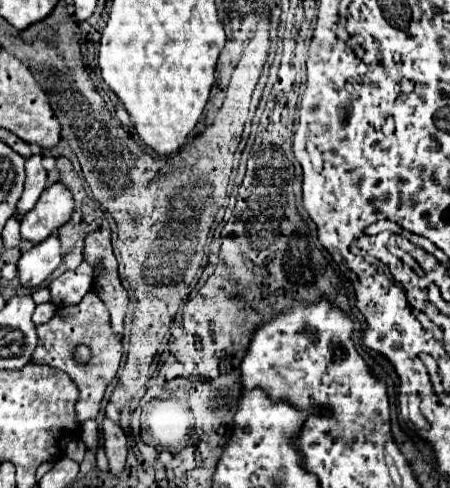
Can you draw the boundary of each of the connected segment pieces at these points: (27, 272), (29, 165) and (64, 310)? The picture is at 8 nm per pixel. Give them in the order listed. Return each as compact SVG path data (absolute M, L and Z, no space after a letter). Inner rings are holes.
M51 235L39 245L31 247L19 259L17 273L21 285L29 289L43 285L49 279L49 275L59 267L59 263L61 263L61 245L57 235Z
M33 155L27 159L25 163L25 191L23 191L23 197L19 199L19 205L17 205L17 219L21 221L23 215L27 211L31 211L39 199L39 195L43 193L43 189L47 187L47 171L45 167L41 165L41 155Z
M91 289L79 305L59 307L51 321L37 327L37 335L39 335L39 343L33 353L33 363L45 363L63 369L79 389L79 401L75 405L79 425L83 425L87 419L95 419L99 413L99 403L103 399L103 393L119 369L121 351L123 351L121 337L111 331L109 315L103 301ZM77 345L87 345L91 349L91 361L87 365L75 363L73 351Z

